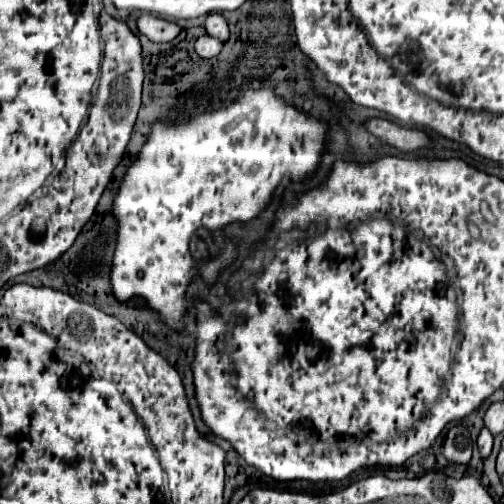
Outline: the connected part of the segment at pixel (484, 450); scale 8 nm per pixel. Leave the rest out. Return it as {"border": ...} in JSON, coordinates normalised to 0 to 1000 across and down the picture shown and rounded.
{"border":[[[956,849],[956,853],[952,853],[952,865],[948,865],[948,893],[952,893],[956,909],[968,909],[968,901],[976,897],[976,861],[968,857],[968,849]]]}

